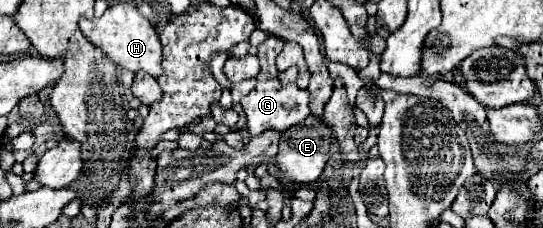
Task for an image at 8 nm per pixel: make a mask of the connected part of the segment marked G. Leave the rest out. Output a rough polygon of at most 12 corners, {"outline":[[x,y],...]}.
{"outline":[[278,79],[242,97],[252,137],[310,115],[310,93]]}

